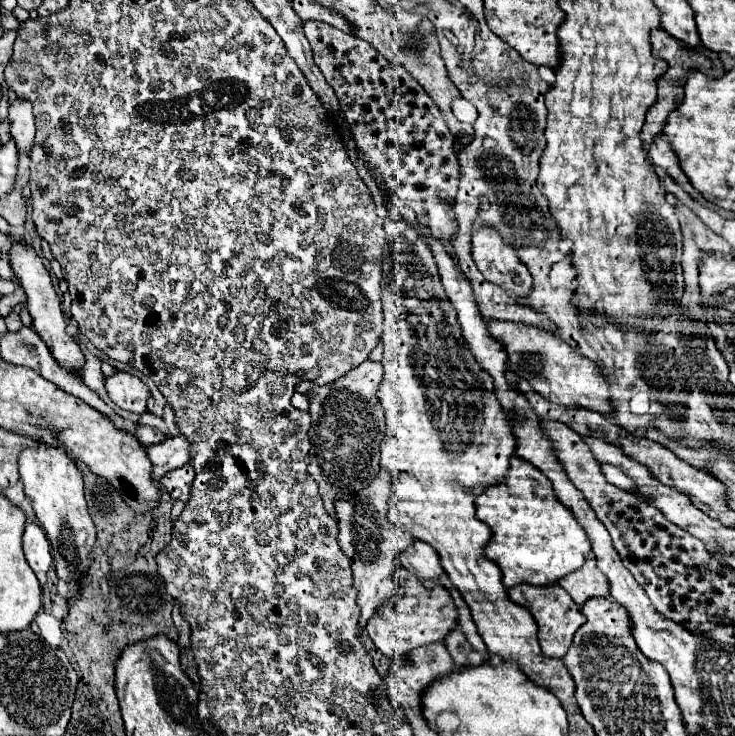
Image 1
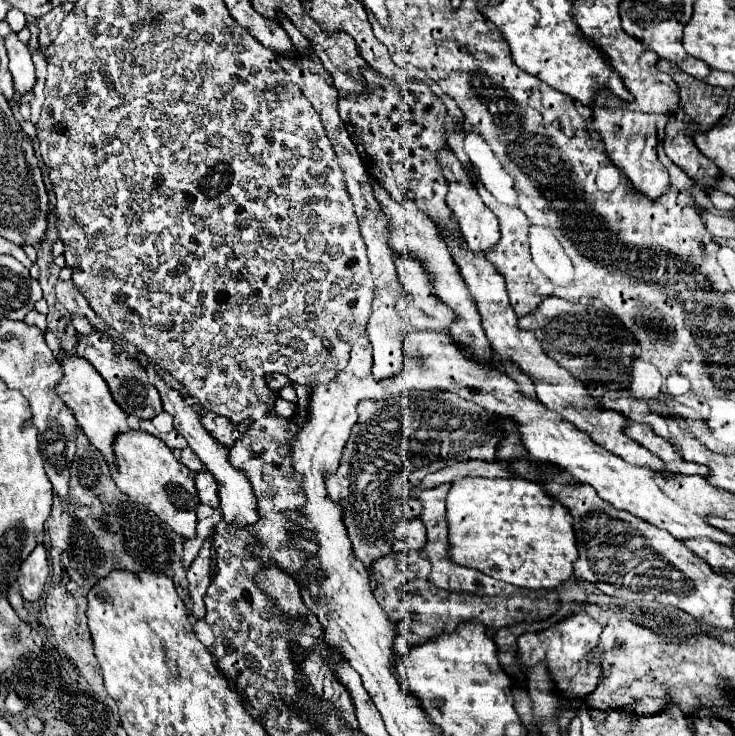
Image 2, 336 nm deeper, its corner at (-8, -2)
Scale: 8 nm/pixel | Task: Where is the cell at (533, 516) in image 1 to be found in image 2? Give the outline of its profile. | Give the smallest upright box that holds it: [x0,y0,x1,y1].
[446,476,578,590]

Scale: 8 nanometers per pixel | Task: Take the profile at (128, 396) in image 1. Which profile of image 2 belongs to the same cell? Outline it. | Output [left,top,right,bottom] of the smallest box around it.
[76,330,162,418]

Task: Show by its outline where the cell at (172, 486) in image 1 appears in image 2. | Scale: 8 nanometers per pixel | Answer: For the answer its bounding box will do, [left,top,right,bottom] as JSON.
[194,470,220,508]

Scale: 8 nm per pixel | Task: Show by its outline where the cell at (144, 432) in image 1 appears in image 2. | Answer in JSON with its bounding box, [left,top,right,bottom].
[180,448,202,472]

